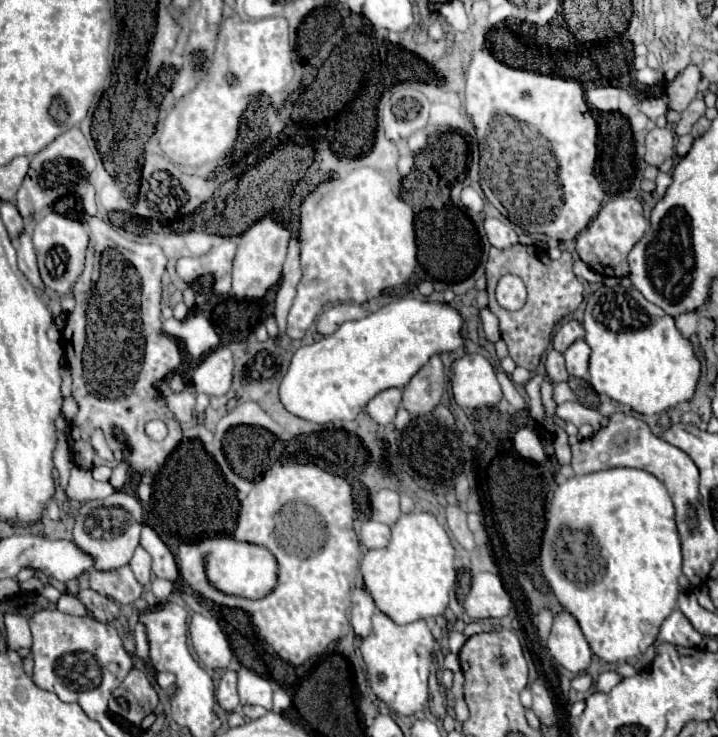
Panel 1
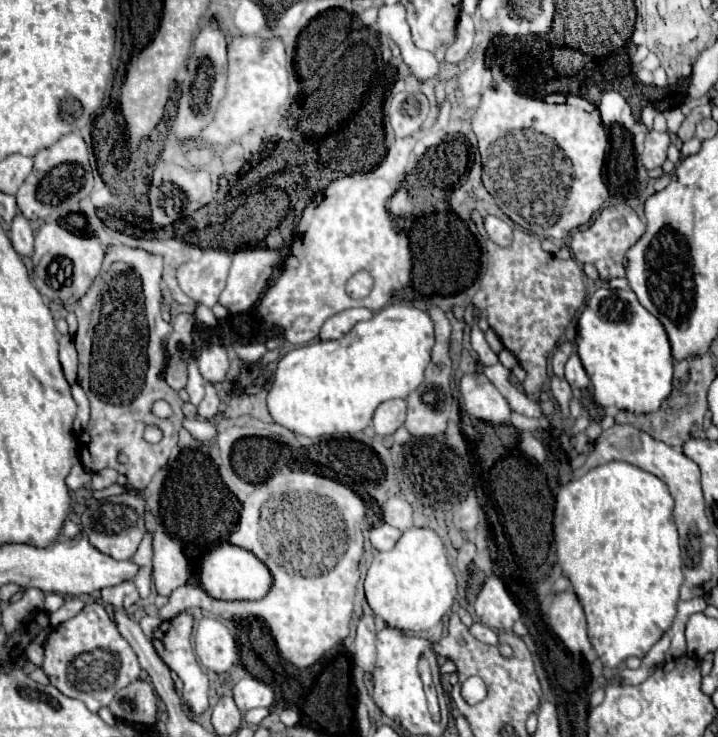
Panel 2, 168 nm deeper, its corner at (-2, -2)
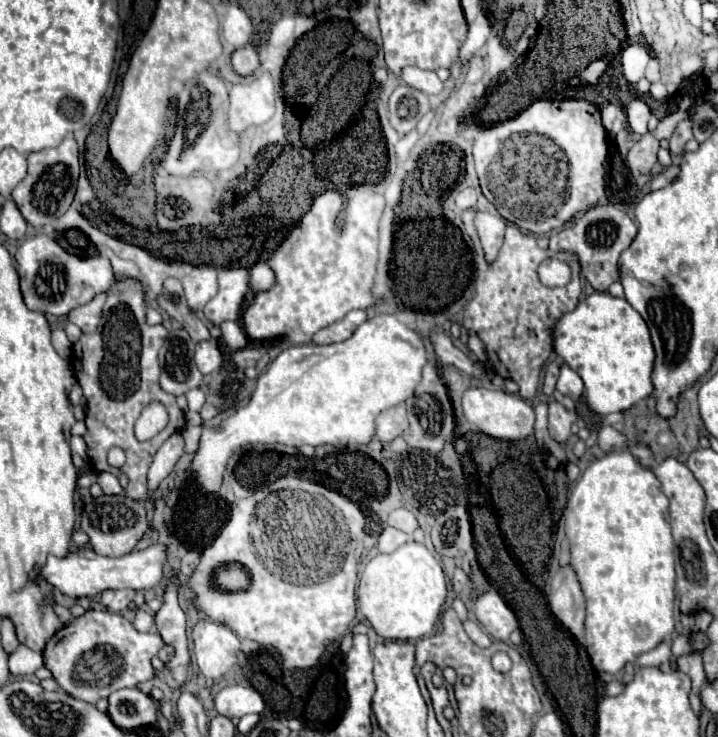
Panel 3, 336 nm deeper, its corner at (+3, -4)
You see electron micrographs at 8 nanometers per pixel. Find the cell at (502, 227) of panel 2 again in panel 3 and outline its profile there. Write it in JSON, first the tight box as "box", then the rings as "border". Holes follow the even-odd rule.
{"box":[476,212,506,262],"border":[[[478,212],[476,214],[476,228],[478,228],[478,236],[482,240],[486,258],[492,262],[504,242],[504,230],[506,230],[506,220],[500,216],[492,216],[492,214],[484,214]]]}

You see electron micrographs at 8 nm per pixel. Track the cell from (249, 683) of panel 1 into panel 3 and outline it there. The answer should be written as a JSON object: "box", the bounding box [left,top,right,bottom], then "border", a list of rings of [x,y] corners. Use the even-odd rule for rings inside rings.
{"box":[216,684,264,718],"border":[[[234,684],[228,688],[222,688],[216,694],[216,710],[228,718],[242,718],[244,714],[256,712],[260,714],[264,710],[262,696],[250,686],[250,684]]]}

